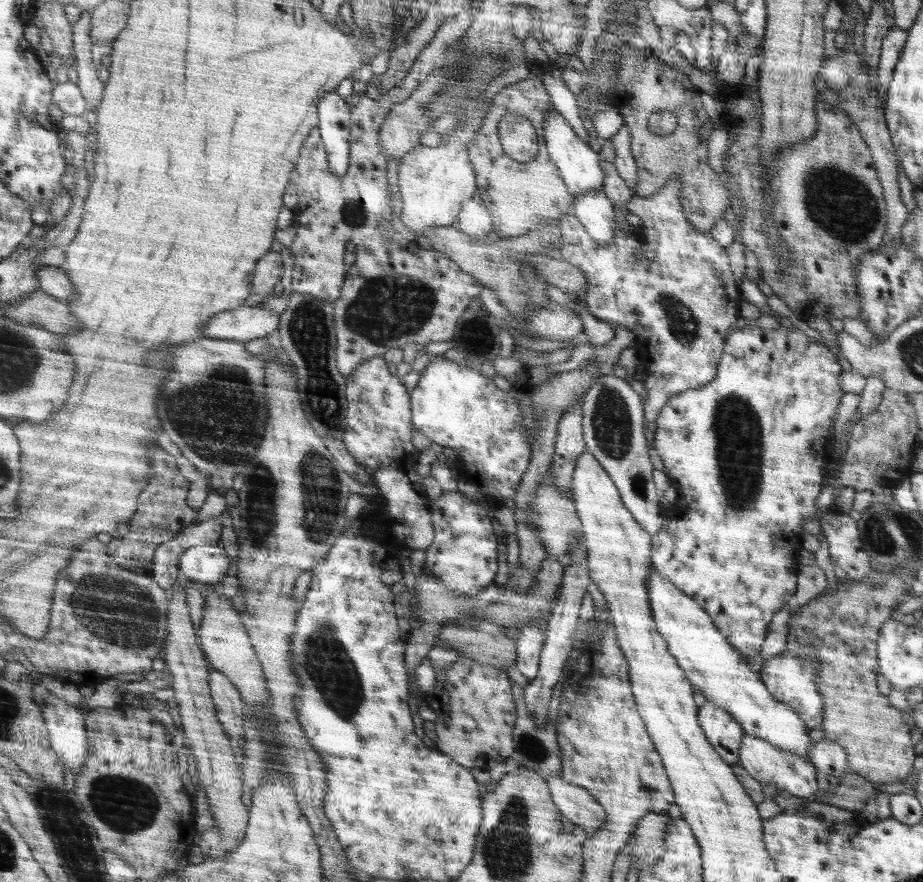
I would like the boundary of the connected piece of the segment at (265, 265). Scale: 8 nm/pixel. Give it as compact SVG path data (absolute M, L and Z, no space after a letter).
M268 252L264 258L258 260L256 272L250 285L252 296L267 296L273 292L276 284L280 283L283 275L283 264L280 254Z

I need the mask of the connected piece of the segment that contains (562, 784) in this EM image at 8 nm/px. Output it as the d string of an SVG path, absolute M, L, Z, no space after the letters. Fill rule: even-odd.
M545 778L551 796L559 811L574 825L580 826L587 836L596 834L607 822L606 809L586 788L569 784L561 778Z

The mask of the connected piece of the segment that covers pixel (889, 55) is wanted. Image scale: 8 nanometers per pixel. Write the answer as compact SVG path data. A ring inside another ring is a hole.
M892 26L881 44L881 55L879 58L877 74L877 91L881 94L882 109L887 97L889 82L893 77L896 64L903 53L907 41L907 31L896 26Z

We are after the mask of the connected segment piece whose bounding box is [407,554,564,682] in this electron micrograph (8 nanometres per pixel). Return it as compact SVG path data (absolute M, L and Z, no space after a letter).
M547 554L535 577L535 585L520 594L509 588L508 585L498 587L497 584L489 584L476 594L463 594L455 589L447 588L438 577L425 574L425 570L419 571L419 568L416 568L415 572L418 626L408 634L407 648L407 668L412 668L412 682L414 682L414 671L431 653L432 646L437 644L439 630L446 623L462 619L482 619L492 621L502 627L520 628L535 619L548 619L551 607L556 602L560 588L562 588L564 566L560 565L552 555Z

